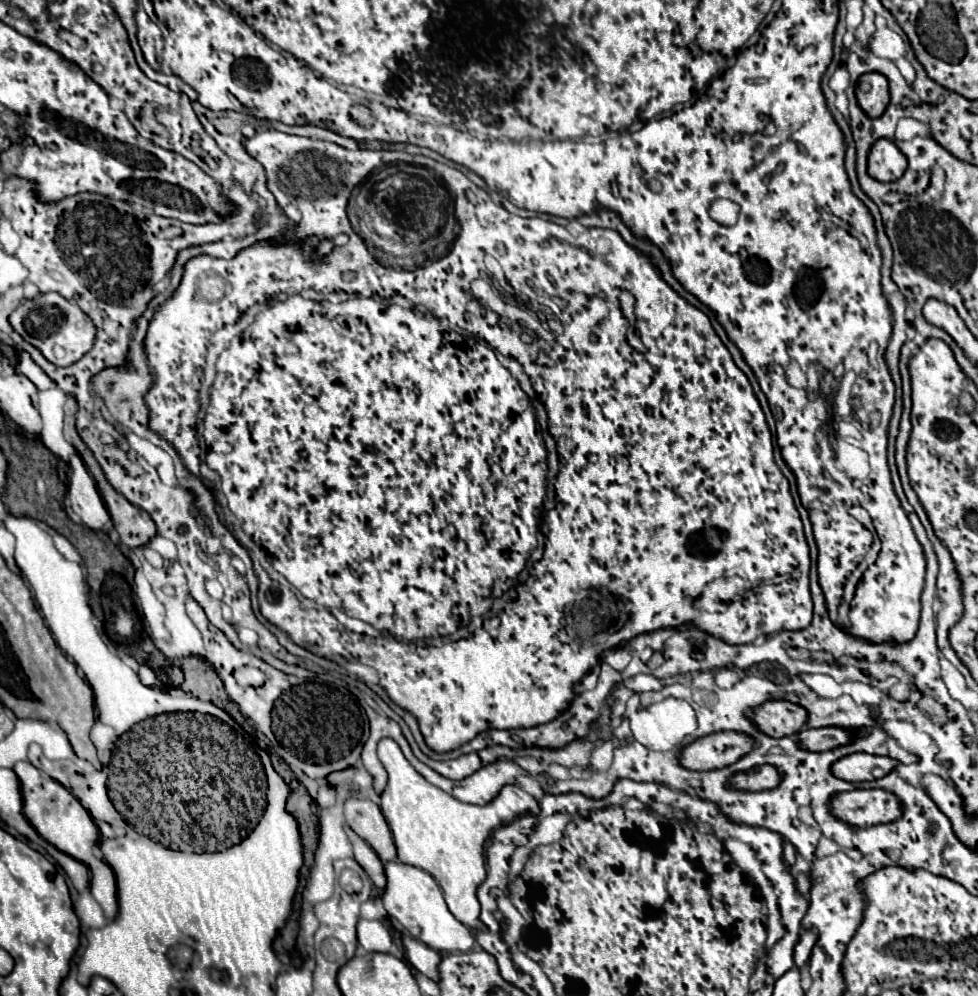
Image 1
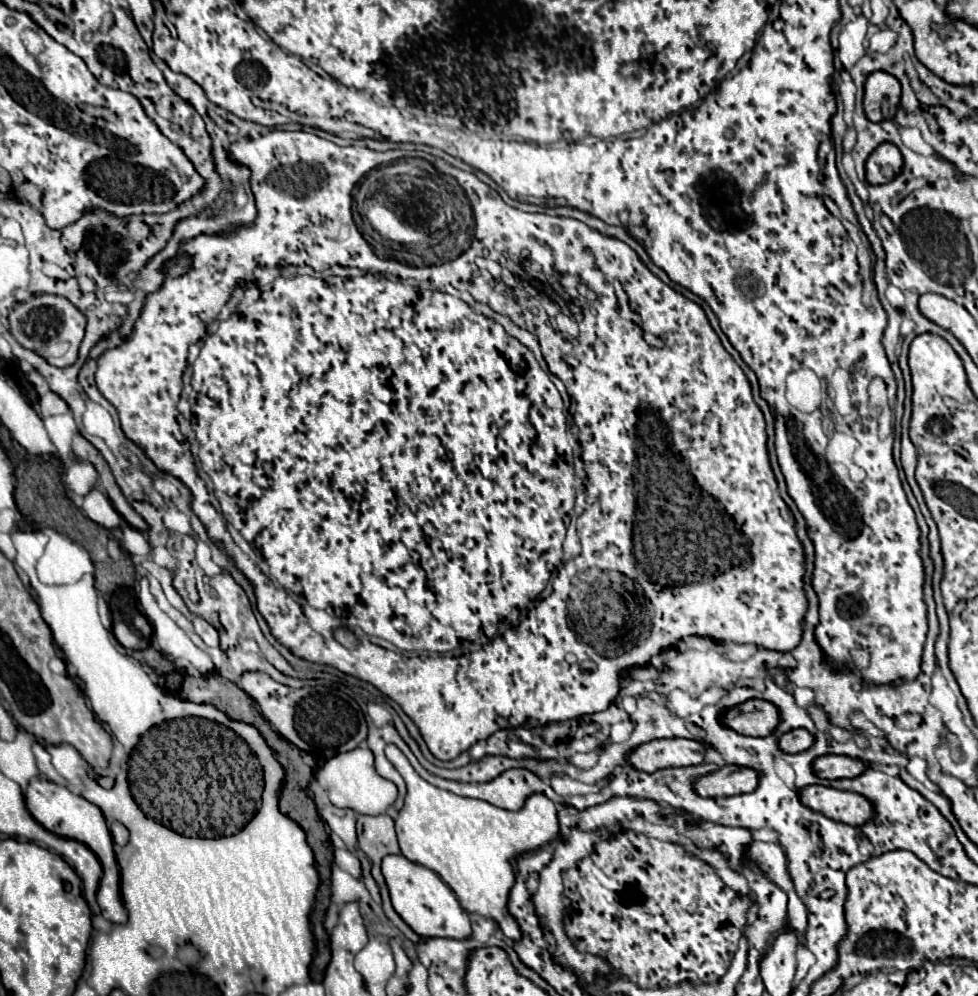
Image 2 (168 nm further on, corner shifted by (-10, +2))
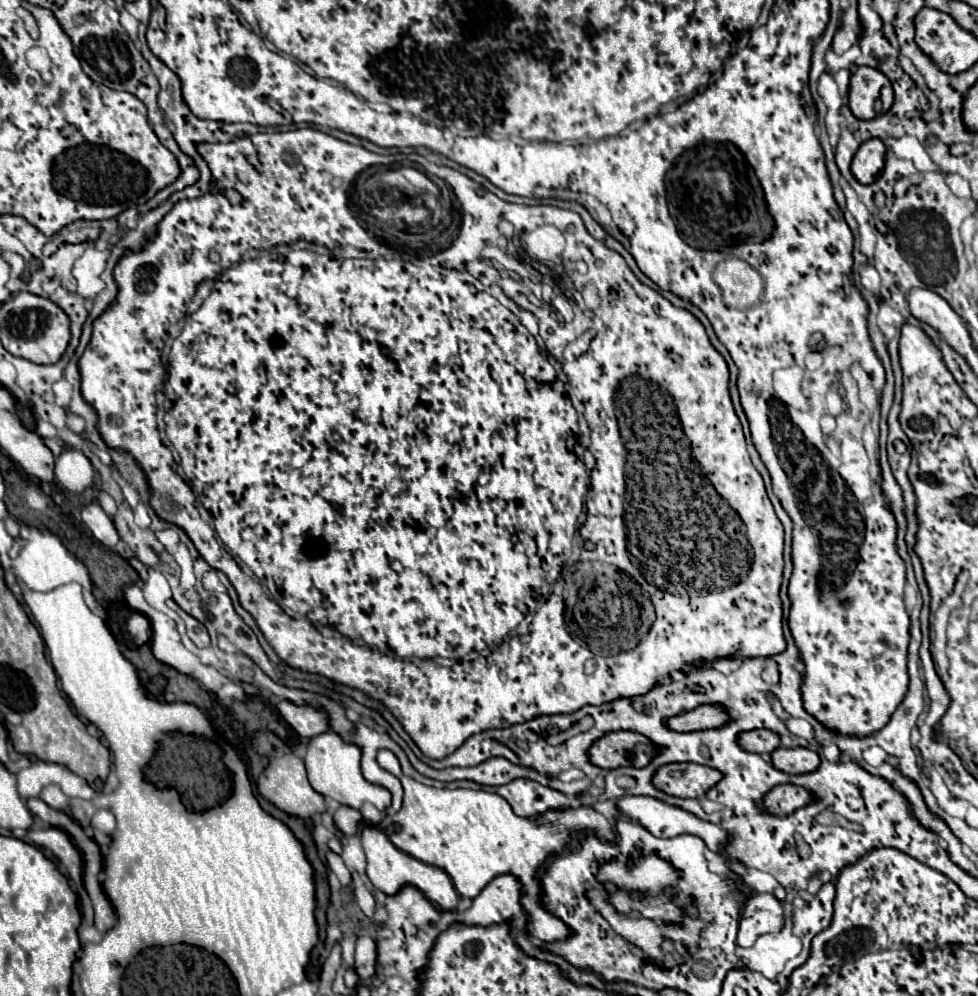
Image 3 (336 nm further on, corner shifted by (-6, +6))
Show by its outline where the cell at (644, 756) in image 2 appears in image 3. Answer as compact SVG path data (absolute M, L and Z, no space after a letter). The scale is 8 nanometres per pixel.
M637 732L605 734L589 750L591 762L603 770L621 768L621 766L643 768L657 754L659 754L659 748L647 736L637 734Z

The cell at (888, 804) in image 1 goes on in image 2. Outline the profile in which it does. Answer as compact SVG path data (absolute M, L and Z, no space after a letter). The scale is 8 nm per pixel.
M805 786L799 792L799 802L803 802L803 806L815 812L825 814L827 818L851 826L859 826L873 816L873 808L863 796L827 786Z

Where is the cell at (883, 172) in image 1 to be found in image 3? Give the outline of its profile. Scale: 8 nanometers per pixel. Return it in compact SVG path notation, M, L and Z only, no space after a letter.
M871 138L871 140L863 142L863 146L859 146L859 150L857 150L857 154L855 154L853 162L851 162L853 176L861 184L875 182L883 172L885 154L887 154L887 146L883 144L883 140Z

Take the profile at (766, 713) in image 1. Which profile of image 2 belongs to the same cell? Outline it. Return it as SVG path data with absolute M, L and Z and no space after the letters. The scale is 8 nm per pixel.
M747 700L727 708L719 722L743 736L769 736L779 724L779 712L771 702Z

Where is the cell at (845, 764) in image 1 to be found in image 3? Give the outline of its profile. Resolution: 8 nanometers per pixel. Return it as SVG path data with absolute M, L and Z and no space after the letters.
M777 748L771 754L771 762L787 774L807 774L819 768L821 758L813 748Z

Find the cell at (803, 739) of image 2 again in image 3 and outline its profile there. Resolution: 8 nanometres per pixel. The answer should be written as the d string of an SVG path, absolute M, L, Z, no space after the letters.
M751 730L751 732L739 734L739 744L747 752L771 754L773 750L779 748L779 734L771 730Z

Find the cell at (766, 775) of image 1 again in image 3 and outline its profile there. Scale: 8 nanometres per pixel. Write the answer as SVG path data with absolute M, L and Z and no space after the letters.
M671 764L655 774L655 786L677 798L701 798L711 790L723 774L701 764Z

